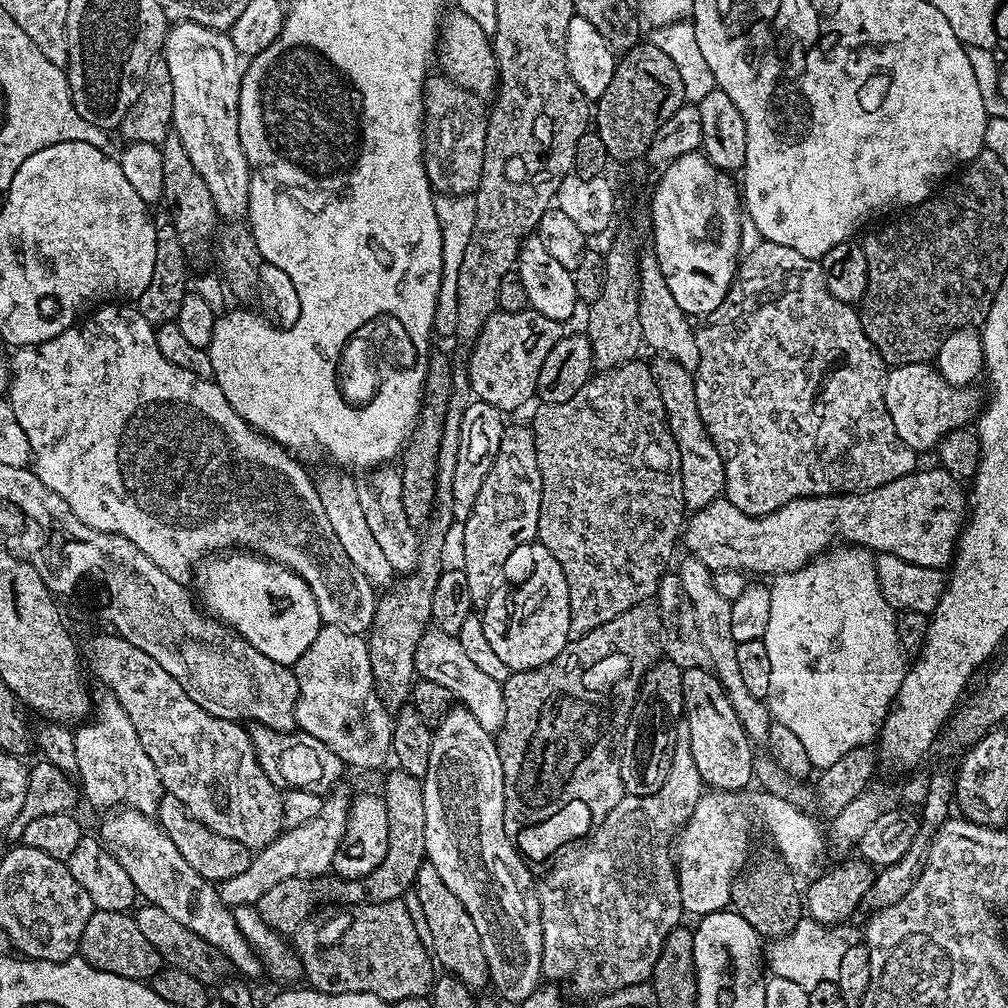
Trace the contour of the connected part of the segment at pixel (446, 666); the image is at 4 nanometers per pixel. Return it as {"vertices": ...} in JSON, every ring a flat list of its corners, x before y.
{"vertices":[[435,626,429,627,421,635,414,654,414,662,417,677,446,686,452,697,459,701,467,712,474,714,474,719,478,722,478,726,482,726,482,730,493,734,499,733,506,716,504,685,501,681,488,677,484,671,478,670,478,666,474,666,466,650,462,650,459,635,444,633]]}

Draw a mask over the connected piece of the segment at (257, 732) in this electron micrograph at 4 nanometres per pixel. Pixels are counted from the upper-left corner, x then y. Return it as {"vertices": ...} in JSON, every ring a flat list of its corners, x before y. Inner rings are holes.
{"vertices":[[252,724,248,728,248,736,266,778,270,778,270,782,274,782,278,789,300,789,323,797,339,785,336,783,340,775,346,772,346,765,339,760,337,754,304,731,279,732,270,730,265,724]]}

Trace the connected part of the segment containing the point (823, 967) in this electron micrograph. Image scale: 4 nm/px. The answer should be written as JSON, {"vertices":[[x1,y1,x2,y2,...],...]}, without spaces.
{"vertices":[[807,914,803,915,791,934,775,937,765,945,762,959,767,971,806,990,814,989,821,982,836,982,849,943,828,932,831,931,825,925,817,923]]}

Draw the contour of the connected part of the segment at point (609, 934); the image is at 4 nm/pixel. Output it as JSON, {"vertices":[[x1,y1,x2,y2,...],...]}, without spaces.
{"vertices":[[677,727,674,758,670,762,666,782,662,782,659,790,653,796,625,794,618,806,606,814,599,828,591,833,588,849,577,860,558,865,553,872,545,874,544,881,539,881,542,970,545,977,556,982,568,980,569,986,585,998,604,996,651,981,654,962,658,962,658,954,666,938,675,928,681,927,683,920,680,919,686,916,668,835,684,827,690,814,694,814,694,806,700,801,705,788,698,766,694,766,687,727]]}

